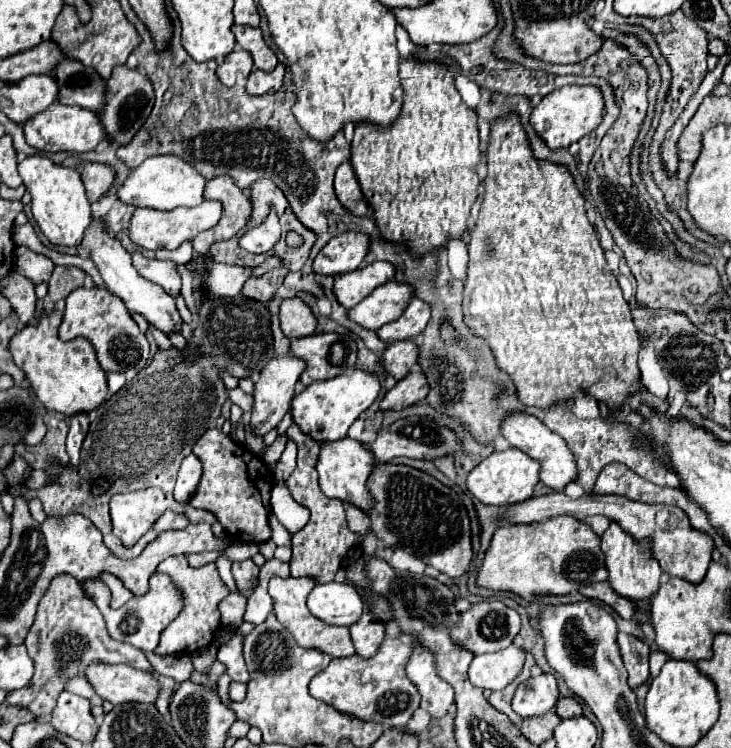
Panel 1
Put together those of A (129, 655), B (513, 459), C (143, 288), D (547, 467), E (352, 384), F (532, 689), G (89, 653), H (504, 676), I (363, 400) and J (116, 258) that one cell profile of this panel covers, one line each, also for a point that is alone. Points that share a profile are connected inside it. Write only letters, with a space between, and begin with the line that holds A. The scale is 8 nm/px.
A G
B
C J
D
E I
F
H

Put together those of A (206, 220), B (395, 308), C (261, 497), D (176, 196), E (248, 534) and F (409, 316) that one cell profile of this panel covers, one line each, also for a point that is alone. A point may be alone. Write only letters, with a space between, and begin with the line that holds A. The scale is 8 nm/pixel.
A
B
C E
D
F

